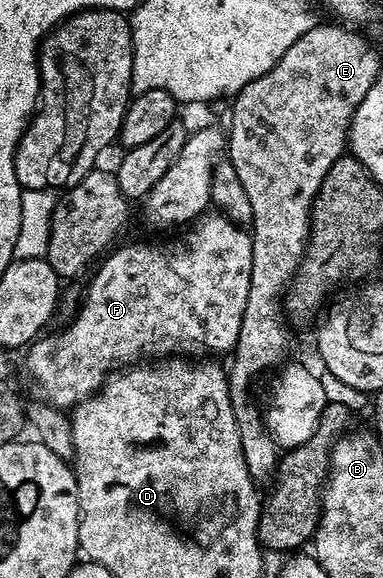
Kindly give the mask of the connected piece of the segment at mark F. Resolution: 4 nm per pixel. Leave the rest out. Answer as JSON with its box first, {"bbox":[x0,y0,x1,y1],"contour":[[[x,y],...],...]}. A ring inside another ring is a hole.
{"bbox":[25,213,253,409],"contour":[[[206,213],[200,216],[186,231],[189,232],[185,235],[185,243],[177,243],[174,247],[152,247],[149,243],[133,243],[130,247],[118,246],[104,256],[103,262],[96,268],[96,271],[98,270],[97,276],[90,281],[89,288],[85,291],[85,300],[82,301],[77,316],[62,331],[57,331],[54,335],[42,334],[28,348],[27,354],[29,356],[25,359],[25,367],[29,370],[34,385],[41,390],[39,395],[42,400],[53,407],[72,409],[83,400],[97,394],[110,374],[118,369],[137,365],[142,361],[152,360],[154,357],[173,357],[178,353],[193,353],[189,351],[201,351],[197,353],[208,353],[213,357],[221,357],[217,355],[223,354],[224,351],[225,354],[232,352],[239,341],[239,325],[243,321],[243,309],[247,309],[247,293],[251,289],[253,236],[244,226],[231,222],[226,215],[220,213]]]}

